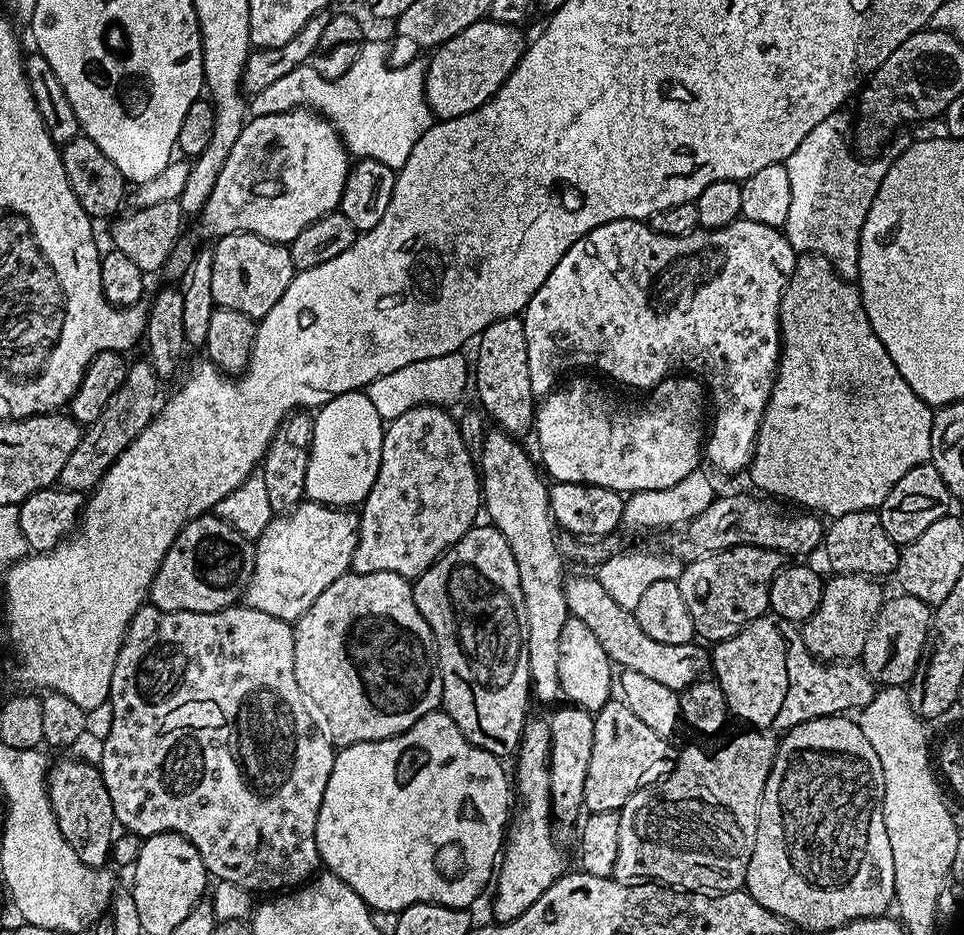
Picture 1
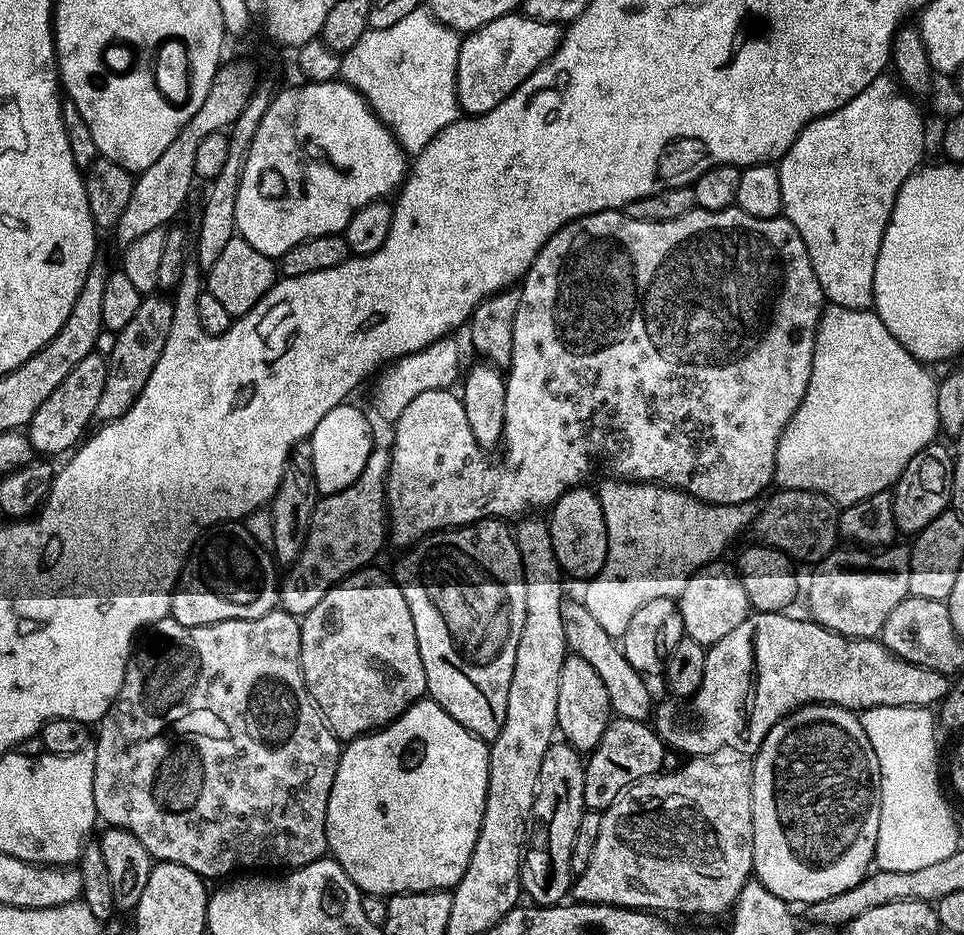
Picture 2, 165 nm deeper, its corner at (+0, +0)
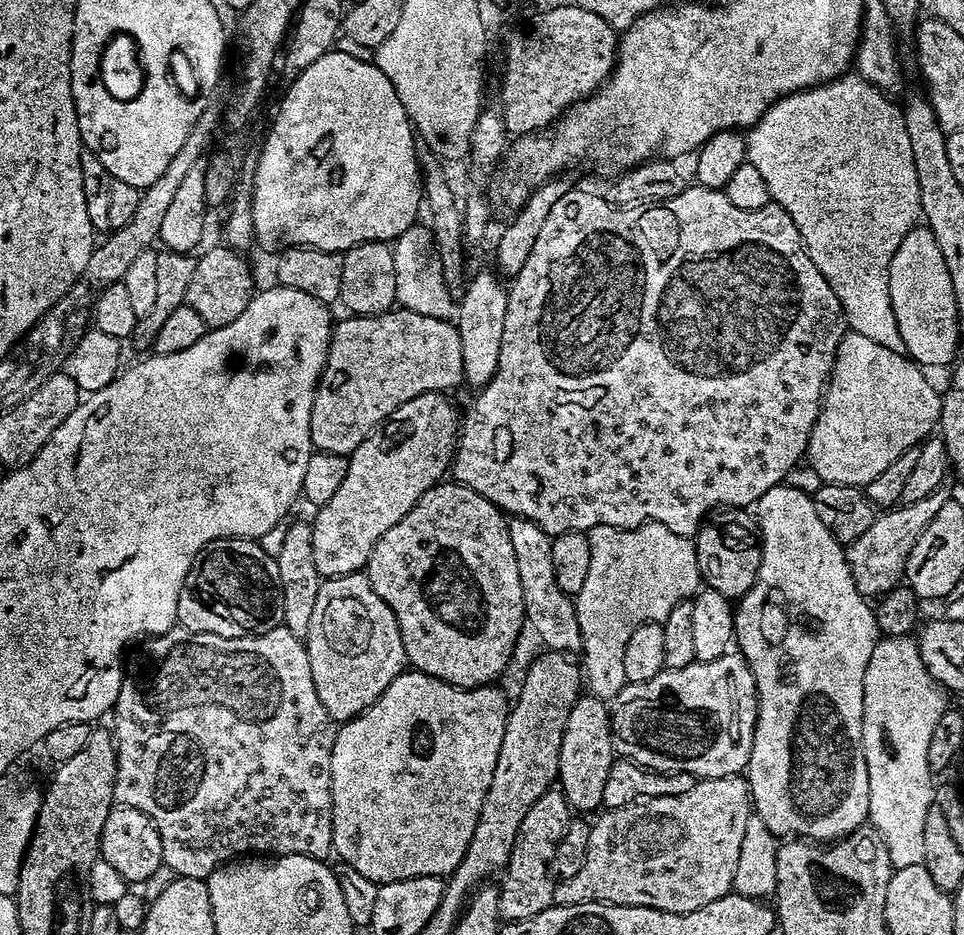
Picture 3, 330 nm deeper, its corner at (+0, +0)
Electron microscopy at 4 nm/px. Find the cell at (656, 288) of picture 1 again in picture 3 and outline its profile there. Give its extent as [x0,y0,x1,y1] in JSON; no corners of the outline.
[450,186,846,538]

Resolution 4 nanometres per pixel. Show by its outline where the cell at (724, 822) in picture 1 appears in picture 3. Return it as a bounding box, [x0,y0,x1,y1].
[555,774,754,912]

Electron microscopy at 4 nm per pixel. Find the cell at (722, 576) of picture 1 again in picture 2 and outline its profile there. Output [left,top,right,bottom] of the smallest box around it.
[678,566,750,646]

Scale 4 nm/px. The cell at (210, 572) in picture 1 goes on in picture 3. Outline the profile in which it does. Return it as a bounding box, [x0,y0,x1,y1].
[174,540,282,638]

